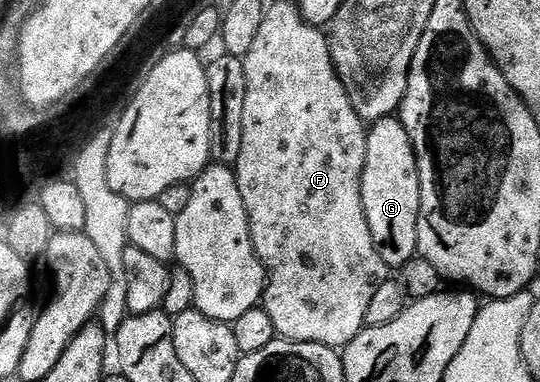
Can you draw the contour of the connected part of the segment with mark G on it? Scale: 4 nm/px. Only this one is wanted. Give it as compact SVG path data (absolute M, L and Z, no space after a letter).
M396 116L384 117L382 121L372 122L368 126L367 159L361 176L361 198L363 199L363 211L367 215L367 227L371 227L371 239L375 243L375 251L379 251L379 259L383 259L383 263L390 270L400 270L401 266L418 256L417 224L421 206L421 188L413 144L403 123Z

